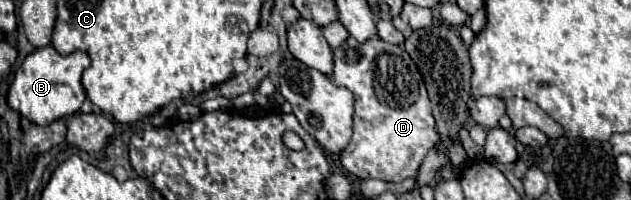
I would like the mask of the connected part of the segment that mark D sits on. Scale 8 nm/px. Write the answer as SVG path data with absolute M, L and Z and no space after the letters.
M377 36L367 40L365 44L359 44L357 40L349 38L341 48L333 50L333 60L335 60L333 84L351 90L355 96L353 138L349 146L341 152L341 164L349 174L357 178L379 178L385 182L401 182L405 178L415 178L429 148L437 144L437 132L435 132L435 120L431 116L431 102L427 98L425 82L415 62L409 58L405 50L401 52L405 62L405 104L391 108L387 106L387 102L381 102L377 98L373 80L375 80L375 60L381 52L387 50L383 40Z

